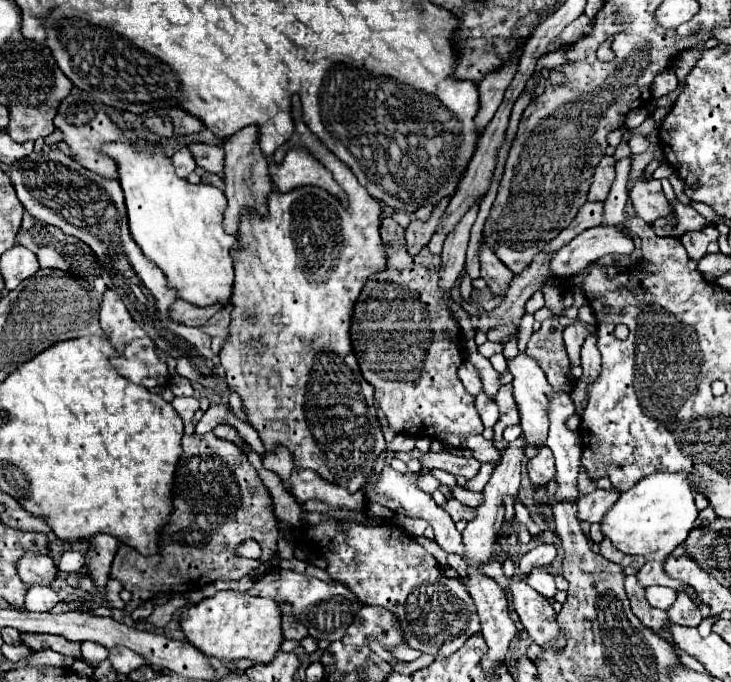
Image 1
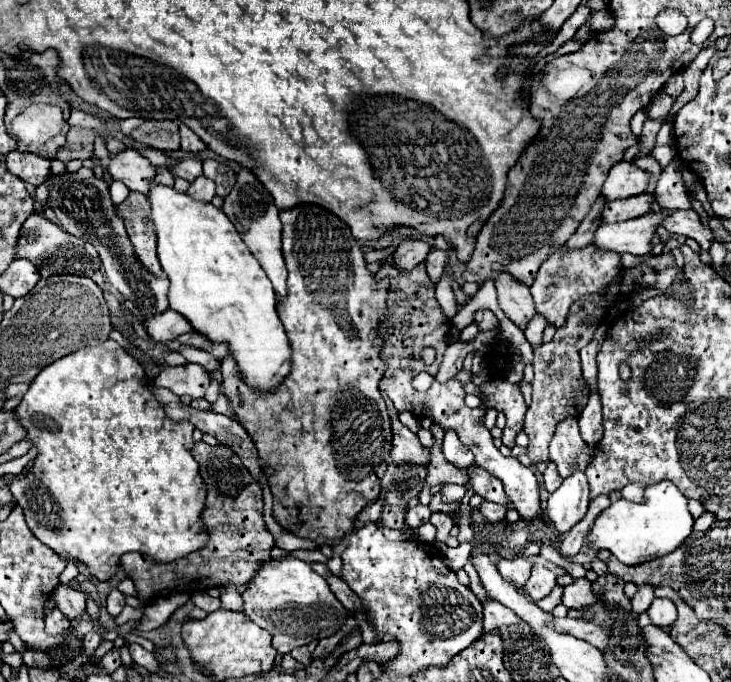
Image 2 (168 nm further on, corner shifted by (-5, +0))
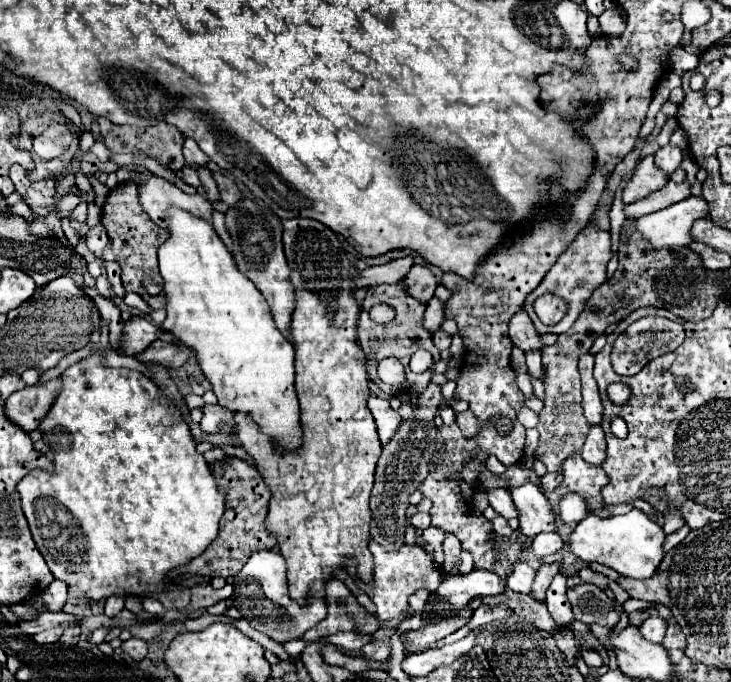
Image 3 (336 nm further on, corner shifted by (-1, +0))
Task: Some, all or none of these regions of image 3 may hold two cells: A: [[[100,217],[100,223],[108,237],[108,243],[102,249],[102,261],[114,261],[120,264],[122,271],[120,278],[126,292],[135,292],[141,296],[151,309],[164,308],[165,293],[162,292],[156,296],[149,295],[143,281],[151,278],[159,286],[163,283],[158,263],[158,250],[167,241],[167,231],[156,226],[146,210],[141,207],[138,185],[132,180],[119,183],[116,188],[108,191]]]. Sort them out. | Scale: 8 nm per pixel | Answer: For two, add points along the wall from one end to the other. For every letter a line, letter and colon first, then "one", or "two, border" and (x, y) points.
A: one

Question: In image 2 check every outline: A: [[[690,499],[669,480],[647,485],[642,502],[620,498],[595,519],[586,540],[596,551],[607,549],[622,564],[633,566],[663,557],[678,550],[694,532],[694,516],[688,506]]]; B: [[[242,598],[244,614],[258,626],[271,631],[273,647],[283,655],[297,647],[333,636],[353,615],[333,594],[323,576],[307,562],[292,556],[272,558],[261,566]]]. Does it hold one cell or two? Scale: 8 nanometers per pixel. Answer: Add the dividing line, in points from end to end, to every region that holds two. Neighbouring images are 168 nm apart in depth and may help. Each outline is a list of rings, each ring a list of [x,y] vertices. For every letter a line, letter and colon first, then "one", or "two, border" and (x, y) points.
A: one
B: one

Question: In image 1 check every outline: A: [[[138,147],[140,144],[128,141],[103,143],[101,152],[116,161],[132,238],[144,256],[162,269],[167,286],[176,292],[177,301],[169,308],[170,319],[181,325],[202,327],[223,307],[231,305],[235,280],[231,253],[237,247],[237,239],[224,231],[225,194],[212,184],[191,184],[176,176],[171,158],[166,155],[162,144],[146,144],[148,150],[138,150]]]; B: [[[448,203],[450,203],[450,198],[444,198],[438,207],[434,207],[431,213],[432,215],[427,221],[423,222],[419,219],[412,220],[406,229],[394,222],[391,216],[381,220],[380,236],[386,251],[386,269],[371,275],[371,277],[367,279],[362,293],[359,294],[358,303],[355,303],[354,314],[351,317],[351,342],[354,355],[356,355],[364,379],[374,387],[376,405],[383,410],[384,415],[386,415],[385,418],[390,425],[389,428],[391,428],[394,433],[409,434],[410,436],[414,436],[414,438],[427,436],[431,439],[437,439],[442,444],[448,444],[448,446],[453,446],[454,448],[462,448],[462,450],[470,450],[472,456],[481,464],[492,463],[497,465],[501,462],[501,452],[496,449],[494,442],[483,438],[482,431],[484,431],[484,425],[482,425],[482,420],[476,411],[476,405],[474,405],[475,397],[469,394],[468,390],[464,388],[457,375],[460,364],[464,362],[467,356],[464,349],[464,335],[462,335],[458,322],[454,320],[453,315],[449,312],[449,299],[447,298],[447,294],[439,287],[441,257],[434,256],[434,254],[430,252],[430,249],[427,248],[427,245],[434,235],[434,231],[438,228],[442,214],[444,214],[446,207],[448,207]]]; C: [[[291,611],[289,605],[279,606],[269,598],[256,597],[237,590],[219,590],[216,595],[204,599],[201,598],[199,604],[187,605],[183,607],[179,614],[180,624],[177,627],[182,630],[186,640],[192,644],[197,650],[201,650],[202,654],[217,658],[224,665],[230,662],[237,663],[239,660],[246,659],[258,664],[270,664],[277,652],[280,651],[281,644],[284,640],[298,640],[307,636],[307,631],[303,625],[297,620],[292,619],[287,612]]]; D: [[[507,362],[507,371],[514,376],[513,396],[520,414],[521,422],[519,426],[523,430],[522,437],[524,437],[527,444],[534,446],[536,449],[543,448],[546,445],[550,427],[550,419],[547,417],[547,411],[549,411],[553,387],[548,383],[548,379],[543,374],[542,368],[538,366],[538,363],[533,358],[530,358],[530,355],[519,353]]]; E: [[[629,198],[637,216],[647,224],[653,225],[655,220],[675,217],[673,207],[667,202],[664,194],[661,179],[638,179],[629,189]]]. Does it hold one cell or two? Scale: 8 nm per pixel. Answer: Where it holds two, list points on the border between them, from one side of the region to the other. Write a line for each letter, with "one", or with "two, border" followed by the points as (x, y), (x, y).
A: two, border (177, 299), (181, 298), (199, 306), (218, 302), (222, 307)
B: two, border (405, 229), (404, 239), (406, 249), (410, 254), (418, 253), (426, 247)
C: two, border (281, 607), (283, 613), (281, 615), (280, 627), (285, 639)
D: one
E: one

